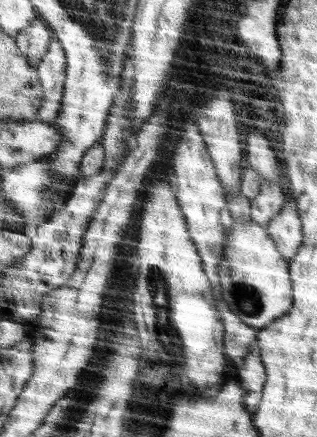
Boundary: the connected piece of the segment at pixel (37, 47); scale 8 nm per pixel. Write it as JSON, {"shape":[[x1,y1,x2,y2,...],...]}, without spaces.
{"shape":[[40,20,32,23,24,31,20,31,16,40,19,41,20,52,37,67,43,56,47,54,46,50,49,50,50,40,53,38,48,25]]}

